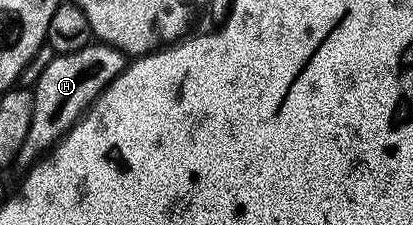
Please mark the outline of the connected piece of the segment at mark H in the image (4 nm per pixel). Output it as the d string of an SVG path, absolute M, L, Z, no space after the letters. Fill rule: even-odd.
M92 43L81 47L81 51L60 53L50 59L52 61L40 71L33 84L33 119L29 123L29 135L21 154L22 160L27 160L27 163L34 162L56 145L105 92L107 84L122 75L129 64L127 54L102 43Z

